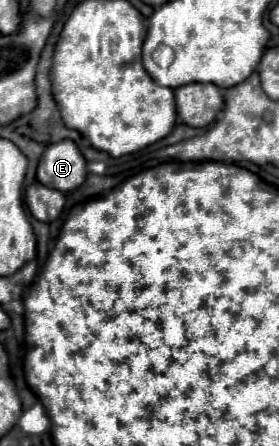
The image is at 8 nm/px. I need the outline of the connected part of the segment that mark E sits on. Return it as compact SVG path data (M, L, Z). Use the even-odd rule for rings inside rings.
M66 139L60 143L52 143L40 157L36 179L58 191L72 191L84 183L86 177L86 161L74 141Z

